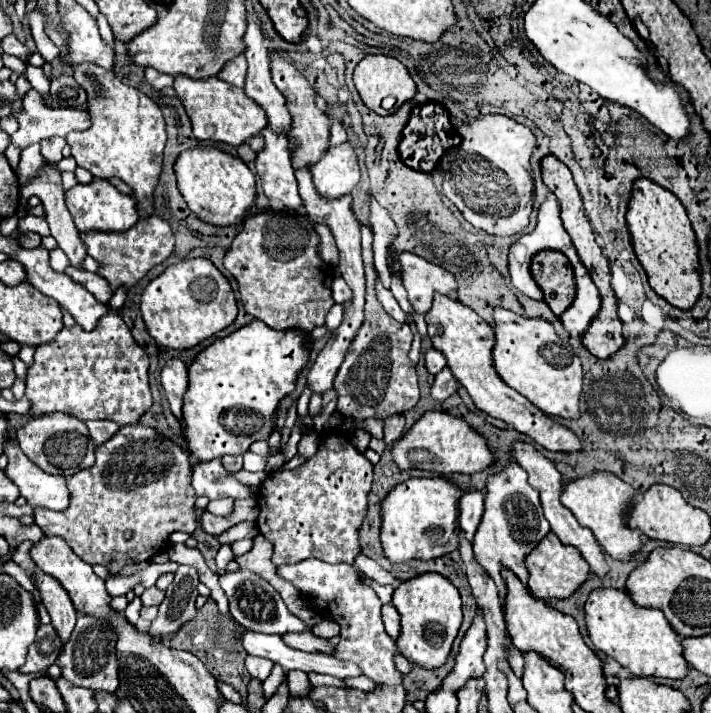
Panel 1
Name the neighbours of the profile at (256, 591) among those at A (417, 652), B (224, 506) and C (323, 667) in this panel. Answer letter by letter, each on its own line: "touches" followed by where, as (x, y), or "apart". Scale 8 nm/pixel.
A: apart
B: apart
C: touches (264, 633)

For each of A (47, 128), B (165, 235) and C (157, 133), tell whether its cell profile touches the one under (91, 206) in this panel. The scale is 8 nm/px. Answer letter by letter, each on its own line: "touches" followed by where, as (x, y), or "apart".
A: apart
B: touches (110, 231)
C: touches (137, 206)

